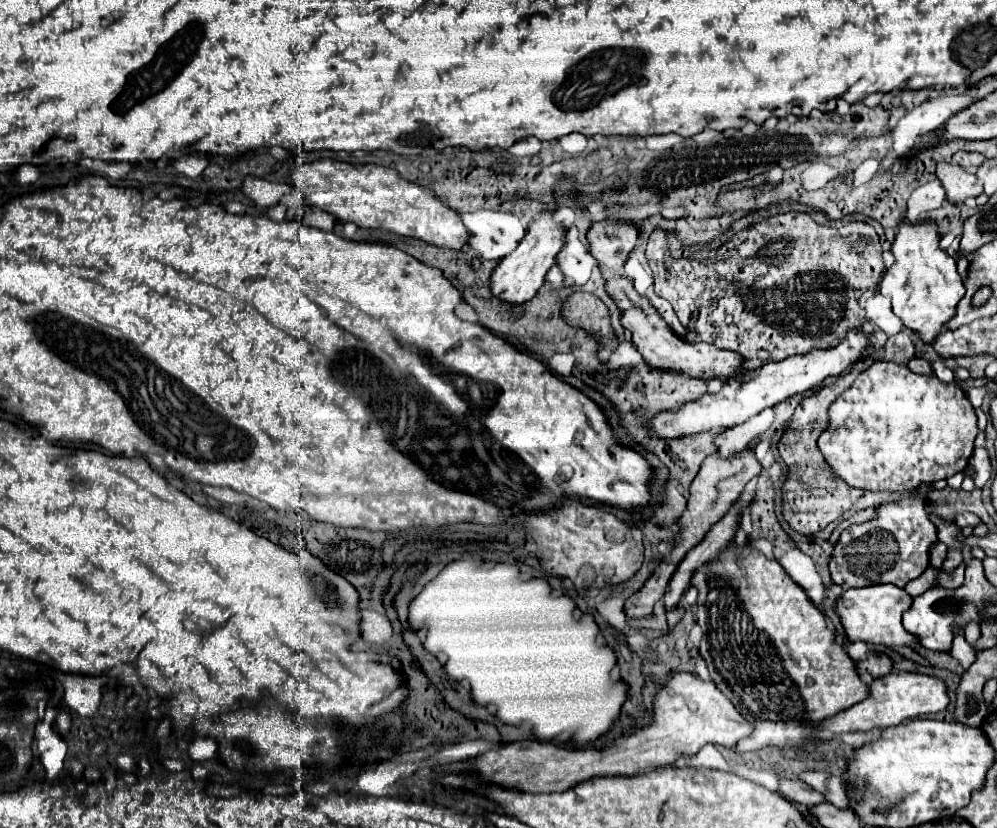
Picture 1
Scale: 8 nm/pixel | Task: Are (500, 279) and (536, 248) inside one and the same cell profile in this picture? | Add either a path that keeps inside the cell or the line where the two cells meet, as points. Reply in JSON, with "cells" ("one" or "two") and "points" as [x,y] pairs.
{"cells":"one","points":[[506,280],[510,267],[523,258]]}

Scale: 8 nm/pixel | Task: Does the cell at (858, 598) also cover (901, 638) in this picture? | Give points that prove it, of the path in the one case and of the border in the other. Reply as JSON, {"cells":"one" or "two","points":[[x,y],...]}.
{"cells":"one","points":[[899,635]]}

